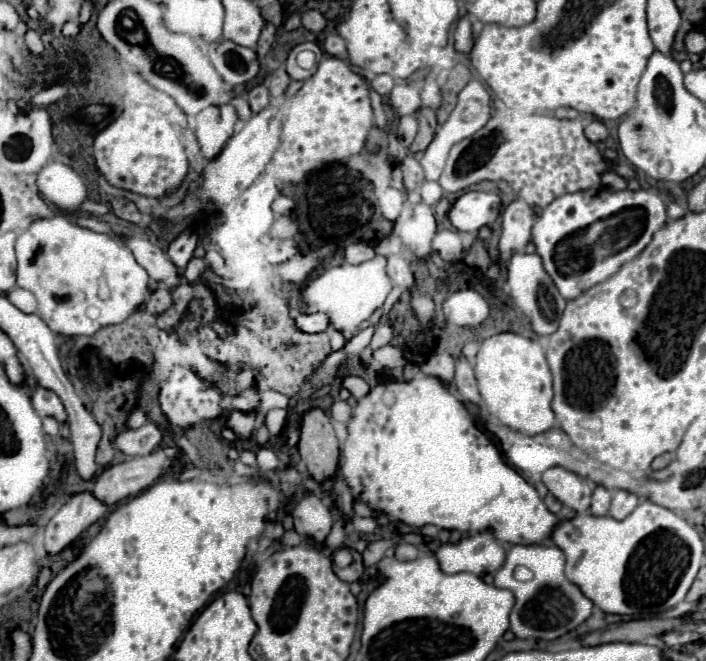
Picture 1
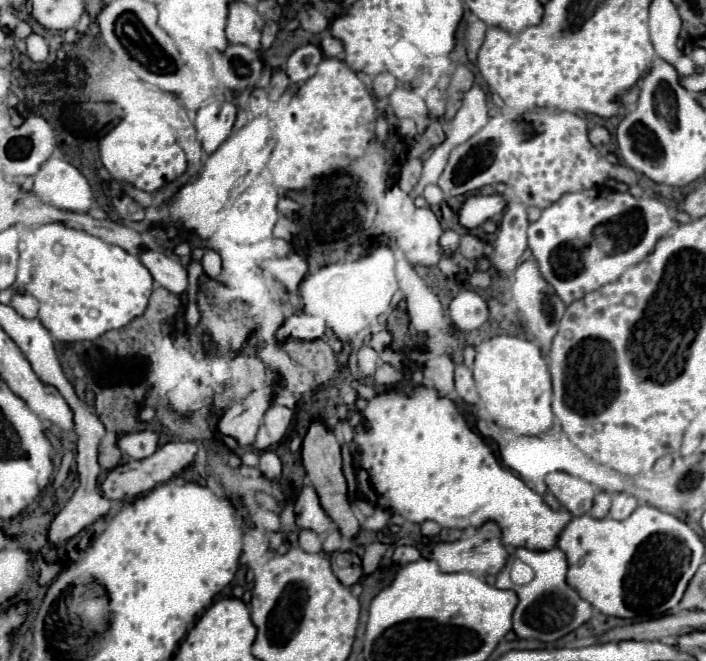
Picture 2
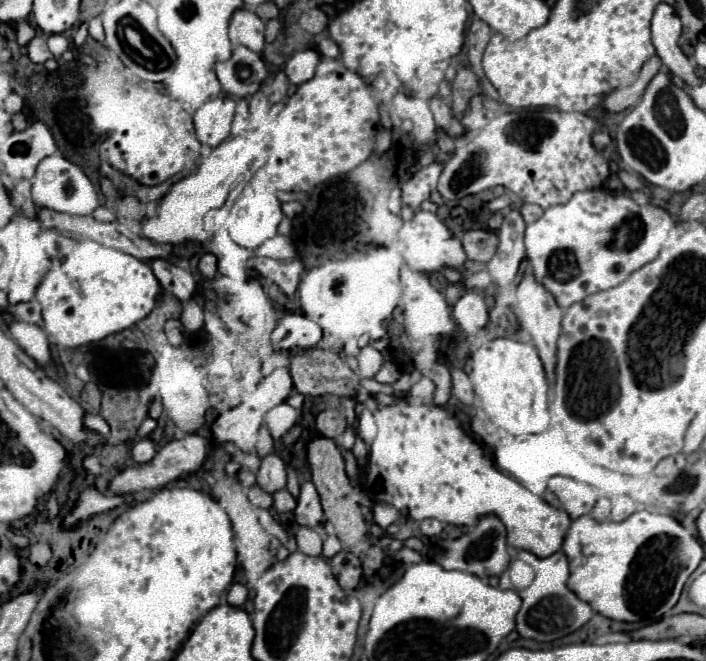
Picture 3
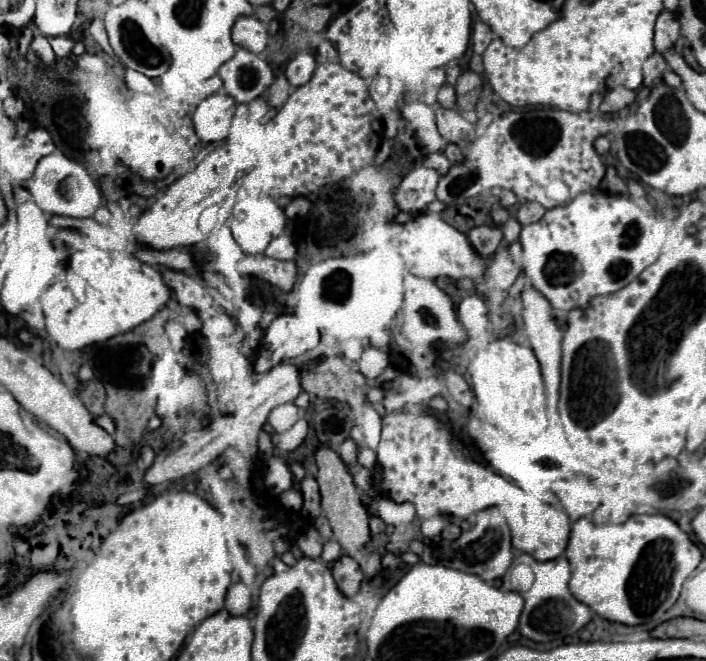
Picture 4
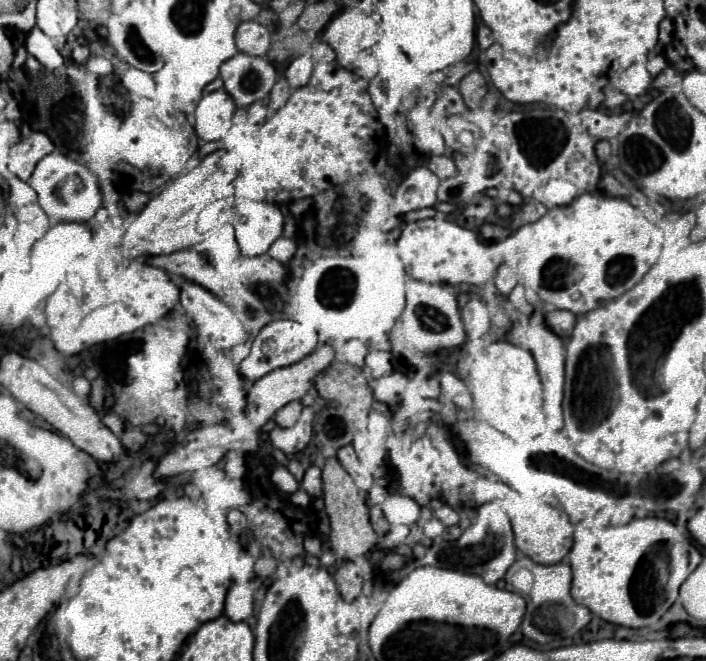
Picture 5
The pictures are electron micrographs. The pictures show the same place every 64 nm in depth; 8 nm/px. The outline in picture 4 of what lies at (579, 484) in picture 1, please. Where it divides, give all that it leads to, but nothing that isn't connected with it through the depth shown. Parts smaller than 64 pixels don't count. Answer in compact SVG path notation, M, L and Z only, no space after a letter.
M558 482L554 486L554 494L558 496L572 522L582 516L590 516L600 506L600 496L594 492L590 494L590 490L580 490L576 482Z

